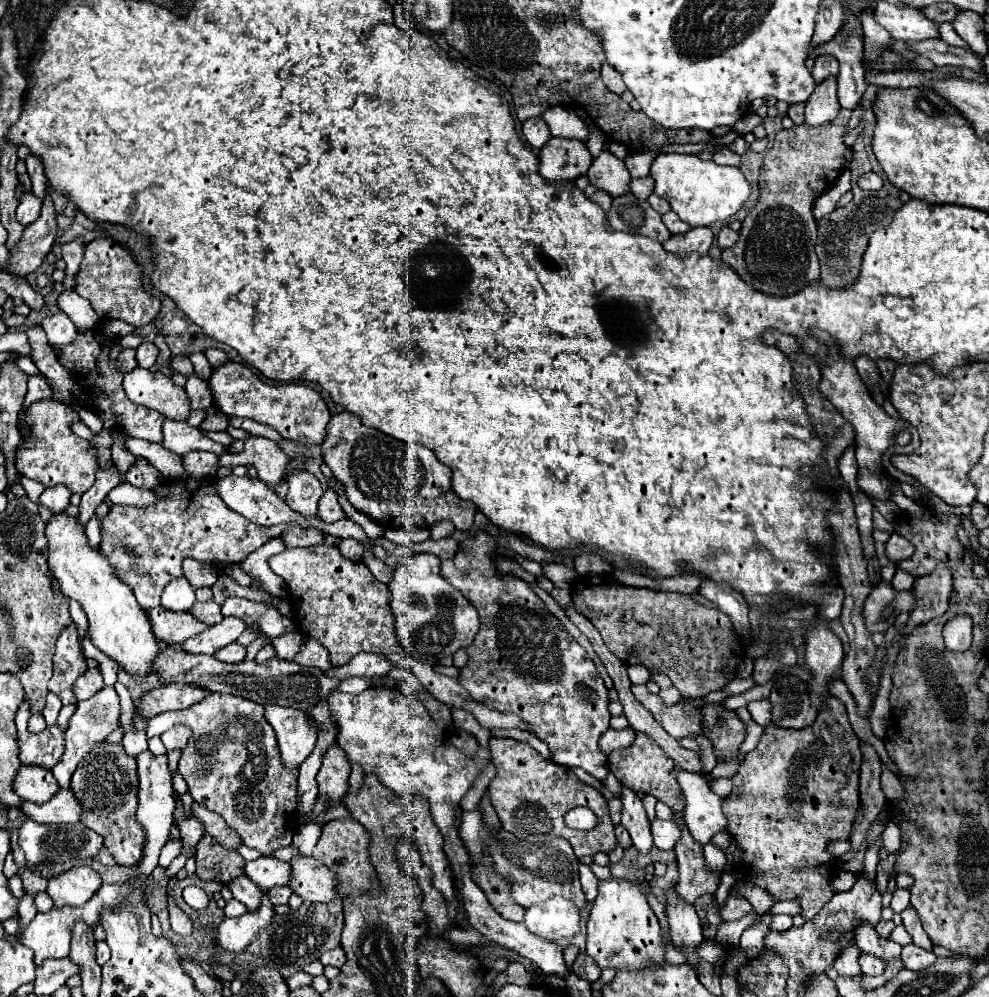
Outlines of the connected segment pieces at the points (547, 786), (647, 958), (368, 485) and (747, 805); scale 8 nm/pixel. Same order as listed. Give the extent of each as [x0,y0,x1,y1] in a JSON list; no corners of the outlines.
[[488,738,616,856],[586,880,664,972],[322,412,476,530],[722,696,860,920]]

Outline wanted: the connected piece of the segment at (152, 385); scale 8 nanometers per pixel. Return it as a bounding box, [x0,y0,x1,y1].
[124,368,190,420]

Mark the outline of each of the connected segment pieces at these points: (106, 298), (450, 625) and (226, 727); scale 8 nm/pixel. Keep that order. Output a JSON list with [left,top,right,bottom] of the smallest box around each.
[[76,238,158,328],[388,554,480,664],[147,694,298,856]]

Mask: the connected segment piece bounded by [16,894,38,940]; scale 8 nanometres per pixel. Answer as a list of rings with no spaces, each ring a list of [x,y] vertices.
[[[24,894],[24,898],[20,900],[20,904],[18,904],[18,920],[20,920],[20,928],[18,928],[18,932],[16,932],[16,938],[20,940],[22,938],[22,932],[26,930],[26,926],[30,924],[30,920],[36,916],[36,908],[34,908],[34,898],[32,896],[28,896],[28,894]]]

